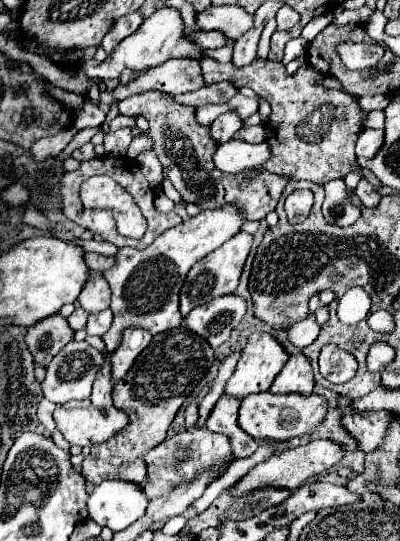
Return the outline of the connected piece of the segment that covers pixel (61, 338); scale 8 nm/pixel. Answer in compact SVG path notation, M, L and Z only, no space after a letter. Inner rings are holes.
M51 315L29 327L25 343L33 355L35 365L47 369L49 361L69 343L73 341L75 331L69 327L63 315Z

